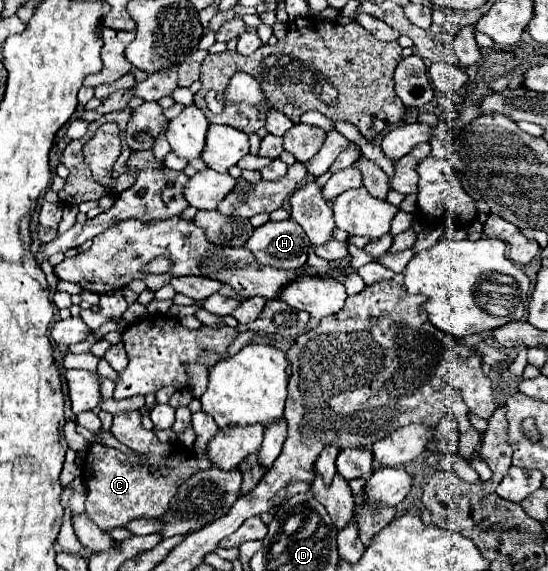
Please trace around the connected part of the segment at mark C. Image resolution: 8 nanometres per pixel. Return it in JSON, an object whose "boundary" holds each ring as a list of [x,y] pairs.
{"boundary":[[[140,411],[114,415],[114,423],[110,427],[112,435],[124,443],[134,453],[122,453],[118,449],[104,447],[100,443],[92,443],[86,449],[84,459],[84,483],[88,489],[86,495],[86,515],[100,527],[124,527],[132,519],[154,519],[154,515],[162,515],[168,509],[170,499],[174,497],[176,489],[192,477],[196,471],[210,469],[212,463],[208,461],[207,453],[197,457],[186,447],[178,443],[162,443],[154,431],[146,431],[140,421]]]}

